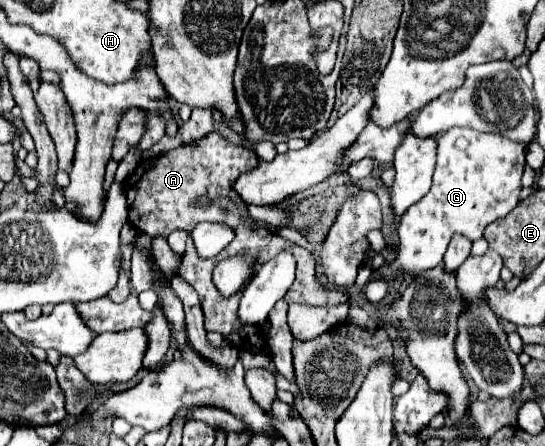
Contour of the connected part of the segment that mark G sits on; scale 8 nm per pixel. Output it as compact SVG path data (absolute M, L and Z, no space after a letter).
M454 127L446 133L436 135L438 139L438 163L434 171L434 183L428 195L424 195L420 201L408 207L408 211L402 215L398 233L400 233L400 247L398 257L392 263L384 263L382 267L374 269L378 279L390 281L398 277L420 277L424 271L436 267L442 263L442 257L446 253L446 247L450 243L450 237L454 234L466 236L471 241L482 237L482 231L488 223L506 217L514 207L520 203L520 191L522 187L522 171L526 165L526 149L524 145L518 145L498 133L480 133L468 127Z

